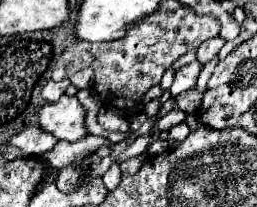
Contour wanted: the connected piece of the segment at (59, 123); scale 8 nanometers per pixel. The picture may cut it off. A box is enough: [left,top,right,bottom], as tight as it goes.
[39,94,87,142]

